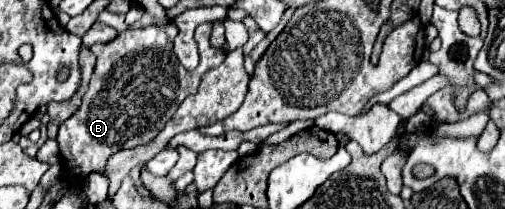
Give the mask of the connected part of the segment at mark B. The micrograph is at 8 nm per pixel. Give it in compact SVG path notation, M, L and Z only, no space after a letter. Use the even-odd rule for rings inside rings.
M174 23L126 29L114 41L90 47L96 55L90 87L82 97L80 109L60 125L56 137L60 153L68 165L68 183L84 179L90 173L106 173L106 159L112 153L152 141L152 137L162 131L166 117L174 115L188 95L196 93L202 75L226 59L224 49L214 49L210 45L210 29L210 23L196 27L200 65L194 71L186 71L172 51L172 41L178 33Z

